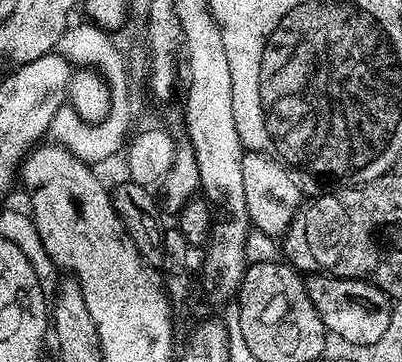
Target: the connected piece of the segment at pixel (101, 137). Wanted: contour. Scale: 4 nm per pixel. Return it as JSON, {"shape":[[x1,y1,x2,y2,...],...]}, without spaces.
{"shape":[[83,20,80,26,68,25,67,31,61,36,61,40,54,48,54,53,60,58,66,58,70,65,76,68,94,68,107,82,111,93,109,99,111,107,105,116,105,120,97,123,83,121,82,114,78,114,70,105,61,106,57,116,51,121,50,137,58,145,65,147,73,156,77,156,82,162,96,164,95,162,107,162,115,153,124,149,128,141,127,129,131,126,133,110,129,106,127,85,127,60,124,51,114,42,108,31]]}

